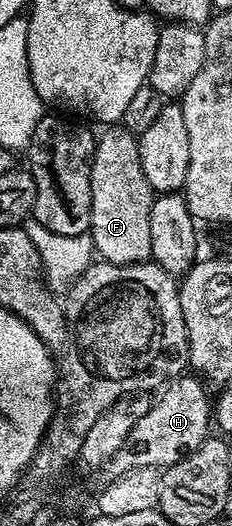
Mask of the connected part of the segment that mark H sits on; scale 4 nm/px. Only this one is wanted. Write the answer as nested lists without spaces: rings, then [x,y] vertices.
[[[173,377],[159,391],[160,399],[141,418],[139,415],[133,421],[124,446],[107,463],[109,475],[124,474],[127,470],[143,466],[167,468],[185,458],[191,450],[197,450],[210,437],[210,398],[208,402],[207,396],[200,391],[202,382],[199,377],[188,377]]]

